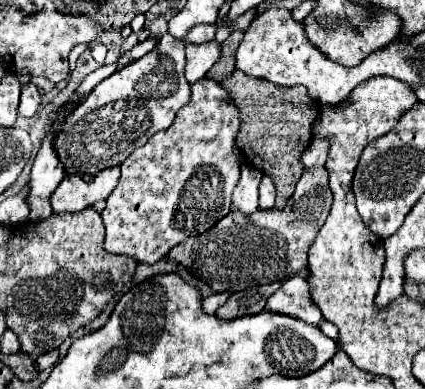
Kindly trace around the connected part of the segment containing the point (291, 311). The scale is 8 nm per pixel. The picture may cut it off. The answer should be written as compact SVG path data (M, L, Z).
M302 277L288 279L282 289L278 289L266 303L266 311L282 313L288 317L298 317L308 325L318 325L322 321L322 313L314 307L308 291L308 281Z

